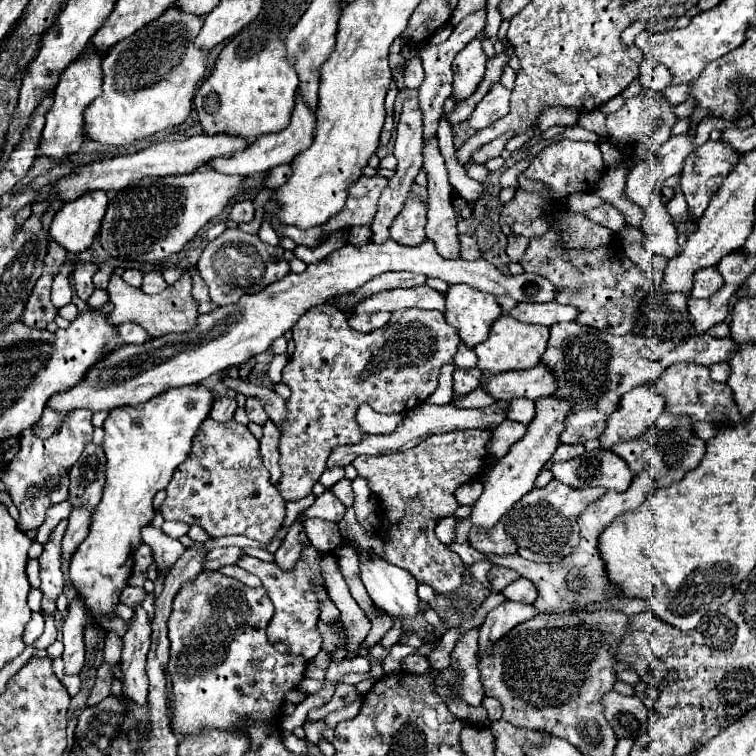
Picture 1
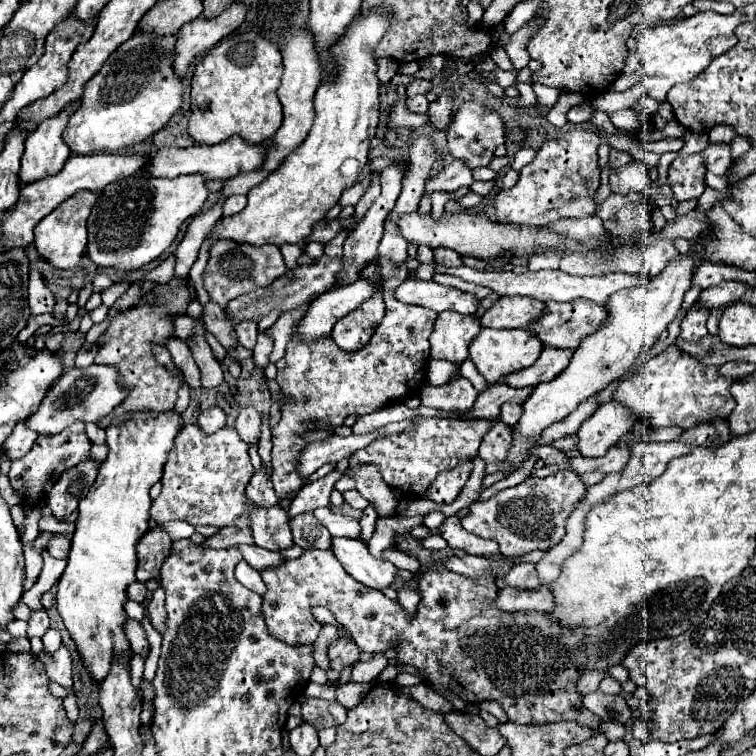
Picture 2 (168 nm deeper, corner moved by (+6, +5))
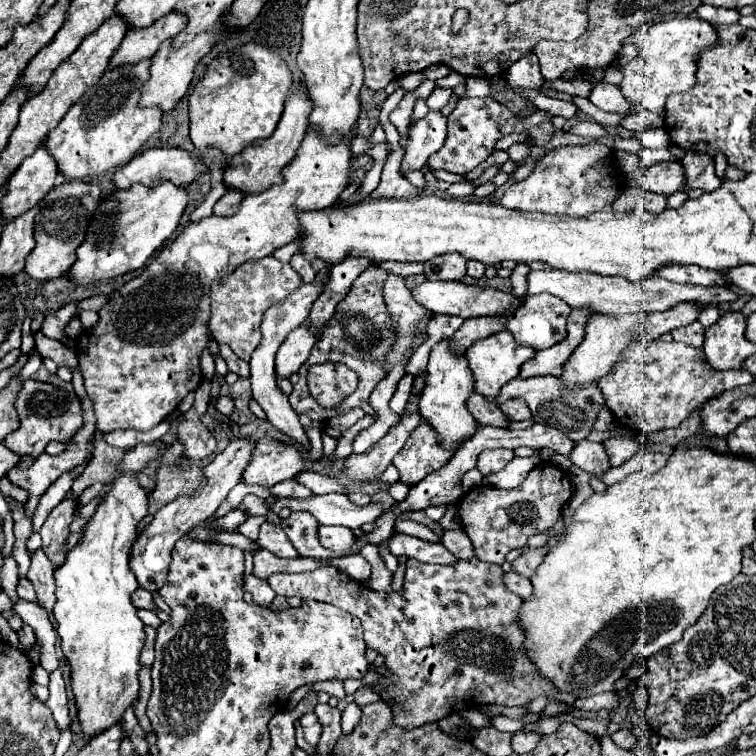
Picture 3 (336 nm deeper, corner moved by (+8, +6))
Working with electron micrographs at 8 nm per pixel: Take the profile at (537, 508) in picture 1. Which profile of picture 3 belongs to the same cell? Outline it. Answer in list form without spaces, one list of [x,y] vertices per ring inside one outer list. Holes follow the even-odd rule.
[[[552,463],[534,467],[524,483],[516,489],[504,491],[496,487],[478,487],[460,499],[458,511],[462,527],[468,533],[474,555],[486,563],[504,563],[506,553],[518,547],[526,547],[526,541],[534,533],[546,533],[560,517],[562,507],[572,497],[572,481],[566,471]]]

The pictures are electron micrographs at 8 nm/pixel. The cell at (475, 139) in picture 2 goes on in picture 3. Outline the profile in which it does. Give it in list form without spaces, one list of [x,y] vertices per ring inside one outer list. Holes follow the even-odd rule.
[[[462,97],[458,101],[458,107],[448,117],[448,137],[446,137],[442,149],[436,151],[428,159],[428,165],[430,165],[430,169],[446,169],[450,173],[464,175],[464,173],[472,171],[474,167],[478,167],[482,161],[486,161],[486,157],[494,149],[494,143],[500,137],[504,137],[508,133],[522,133],[530,125],[534,125],[532,117],[520,119],[508,107],[504,107],[502,103],[498,103],[490,97],[484,97],[484,99],[480,99],[480,97]]]

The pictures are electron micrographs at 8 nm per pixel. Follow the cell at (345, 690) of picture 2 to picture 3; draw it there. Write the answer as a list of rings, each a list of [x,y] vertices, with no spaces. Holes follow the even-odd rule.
[[[350,703],[350,705],[342,711],[342,733],[348,735],[348,733],[356,727],[358,719],[360,719],[360,707],[358,707],[356,703]]]

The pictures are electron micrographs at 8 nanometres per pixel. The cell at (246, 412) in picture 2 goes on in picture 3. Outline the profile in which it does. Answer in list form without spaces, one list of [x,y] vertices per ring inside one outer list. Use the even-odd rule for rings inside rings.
[[[236,439],[230,441],[228,447],[218,453],[212,463],[204,471],[204,483],[200,485],[198,491],[192,495],[184,495],[182,499],[176,499],[168,505],[164,505],[152,519],[152,523],[146,527],[146,531],[136,539],[132,547],[132,557],[130,557],[130,569],[138,579],[138,585],[146,591],[158,593],[160,587],[164,587],[166,577],[168,577],[168,565],[172,561],[172,550],[174,545],[182,535],[186,535],[192,527],[200,525],[204,519],[212,517],[214,511],[220,507],[220,503],[226,499],[230,489],[240,483],[244,467],[250,463],[250,453],[254,449],[254,443],[248,439]]]

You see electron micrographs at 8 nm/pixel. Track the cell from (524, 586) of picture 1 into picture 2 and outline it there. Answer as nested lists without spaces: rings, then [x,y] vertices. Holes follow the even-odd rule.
[[[518,564],[518,566],[514,566],[504,576],[504,582],[506,582],[506,586],[522,588],[522,590],[538,590],[540,588],[534,564]]]

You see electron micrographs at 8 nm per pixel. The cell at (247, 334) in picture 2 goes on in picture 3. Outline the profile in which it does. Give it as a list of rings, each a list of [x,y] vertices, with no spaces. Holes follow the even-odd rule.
[[[264,257],[260,261],[248,261],[238,267],[228,277],[212,285],[212,317],[210,335],[216,343],[226,343],[242,361],[248,361],[252,351],[260,345],[260,323],[266,309],[282,301],[290,291],[302,285],[300,275],[288,265],[274,257]]]

